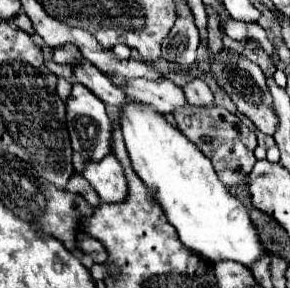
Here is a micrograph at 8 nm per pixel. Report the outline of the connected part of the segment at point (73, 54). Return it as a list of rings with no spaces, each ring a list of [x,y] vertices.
[[[63,45],[53,49],[53,61],[55,63],[65,63],[65,65],[77,65],[81,57],[81,51],[75,45]]]

